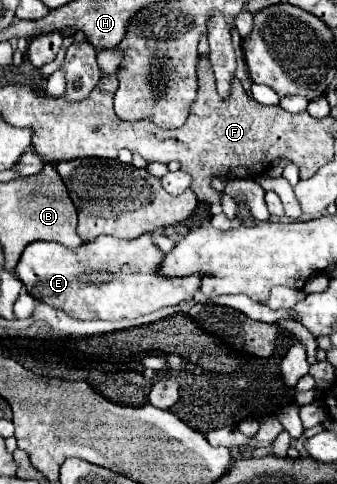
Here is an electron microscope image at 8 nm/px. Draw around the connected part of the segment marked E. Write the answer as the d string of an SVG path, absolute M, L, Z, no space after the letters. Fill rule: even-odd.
M142 234L132 240L100 236L94 242L82 244L80 248L66 248L58 242L34 242L26 246L26 250L22 252L22 260L18 262L16 274L32 298L46 302L56 310L64 310L72 318L122 320L122 318L138 318L168 306L178 306L180 302L190 302L194 294L200 290L202 274L182 276L182 278L162 276L160 272L162 260L164 260L164 252L154 244L152 234Z

